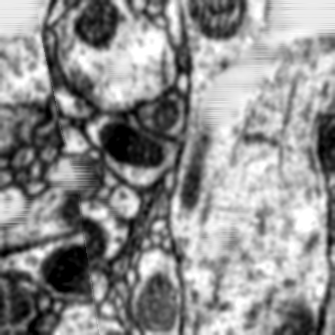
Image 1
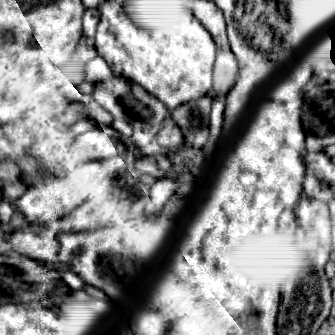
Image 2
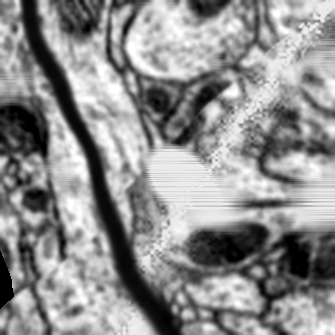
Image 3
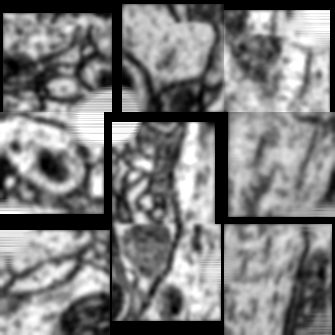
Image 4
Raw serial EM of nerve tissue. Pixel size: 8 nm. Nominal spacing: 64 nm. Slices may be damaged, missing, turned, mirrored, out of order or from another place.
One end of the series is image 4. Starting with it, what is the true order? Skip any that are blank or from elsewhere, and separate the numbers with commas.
4, 2, 3, 1

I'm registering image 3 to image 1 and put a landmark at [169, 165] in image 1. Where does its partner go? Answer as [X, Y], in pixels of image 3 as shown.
[159, 141]

